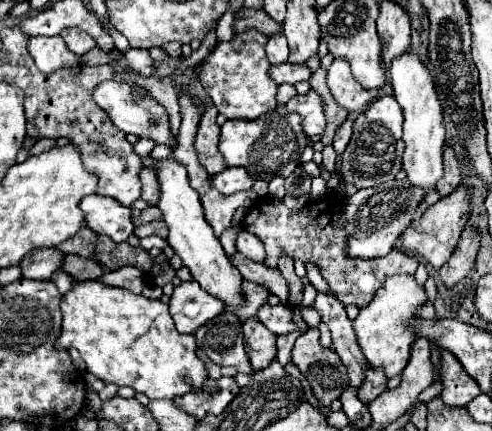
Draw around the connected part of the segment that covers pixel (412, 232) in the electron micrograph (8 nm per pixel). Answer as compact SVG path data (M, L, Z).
M460 185L452 195L440 199L438 203L430 205L428 211L420 217L420 219L414 219L410 223L410 227L402 233L400 237L400 243L402 243L402 249L404 251L412 251L412 253L418 253L424 261L428 261L434 269L440 269L444 261L448 261L448 257L452 255L458 239L460 239L460 233L462 229L466 227L466 221L468 221L468 215L470 215L470 197L468 197L468 189L464 185Z

